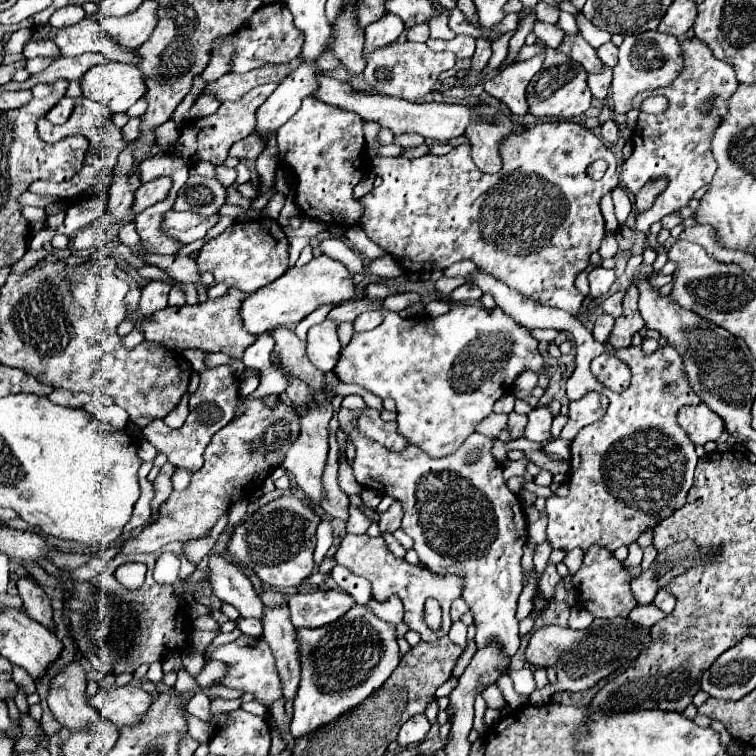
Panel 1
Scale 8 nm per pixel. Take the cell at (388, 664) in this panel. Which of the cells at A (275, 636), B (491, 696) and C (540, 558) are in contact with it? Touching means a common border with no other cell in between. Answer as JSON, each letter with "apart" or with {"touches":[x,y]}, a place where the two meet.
{"A":{"touches":[299,663]},"B":"apart","C":"apart"}

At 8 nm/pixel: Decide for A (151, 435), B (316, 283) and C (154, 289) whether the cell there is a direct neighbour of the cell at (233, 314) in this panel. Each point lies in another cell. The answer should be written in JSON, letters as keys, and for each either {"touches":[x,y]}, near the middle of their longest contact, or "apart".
{"A":{"touches":[196,348]},"B":{"touches":[242,319]},"C":{"touches":[151,314]}}

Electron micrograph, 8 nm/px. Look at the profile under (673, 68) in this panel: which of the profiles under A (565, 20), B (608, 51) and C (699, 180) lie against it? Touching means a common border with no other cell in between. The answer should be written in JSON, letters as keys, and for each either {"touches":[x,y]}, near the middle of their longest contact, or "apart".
{"A":"apart","B":{"touches":[617,58]},"C":{"touches":[666,85]}}

